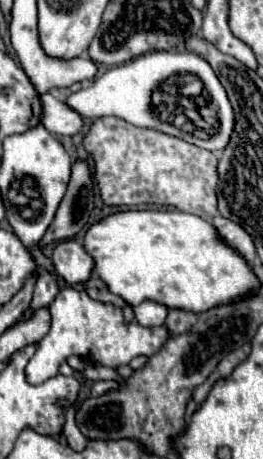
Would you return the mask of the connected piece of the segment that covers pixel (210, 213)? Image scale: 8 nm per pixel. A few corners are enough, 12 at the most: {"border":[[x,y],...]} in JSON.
{"border":[[99,117],[83,139],[103,205],[213,221],[217,155]]}

